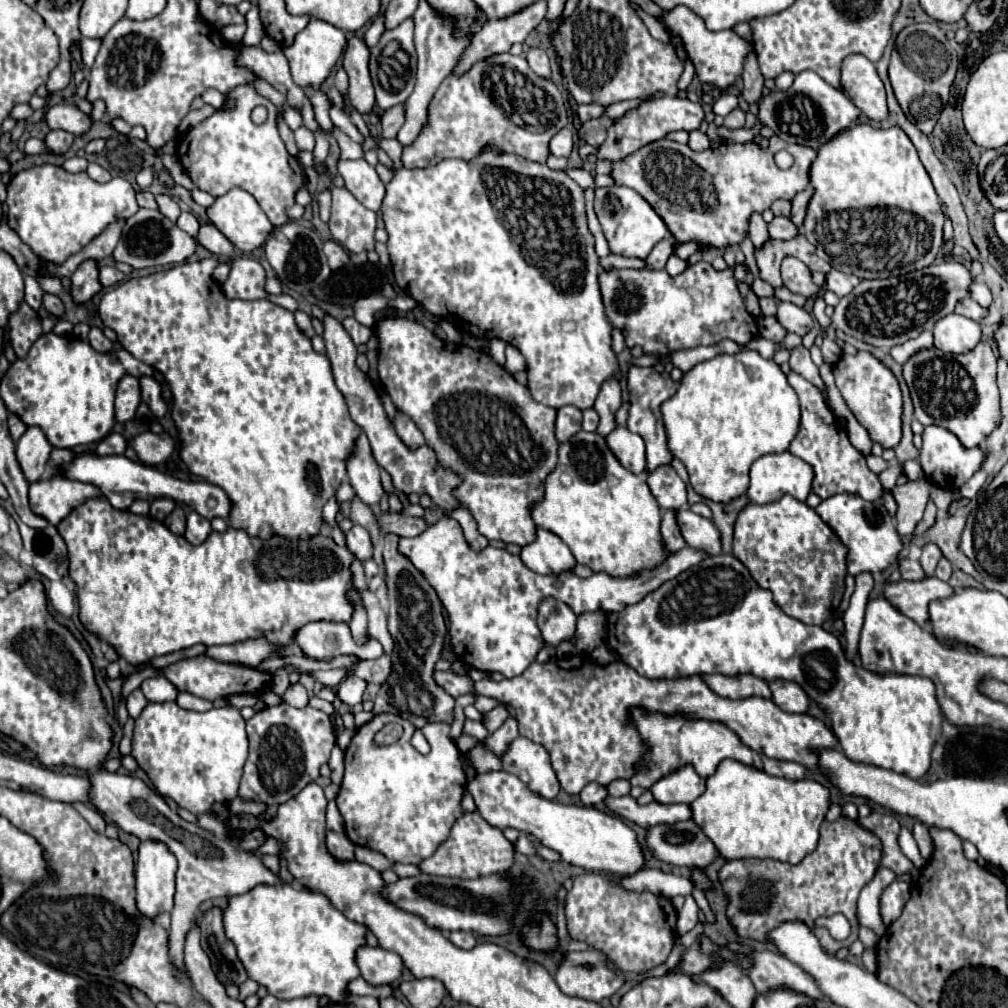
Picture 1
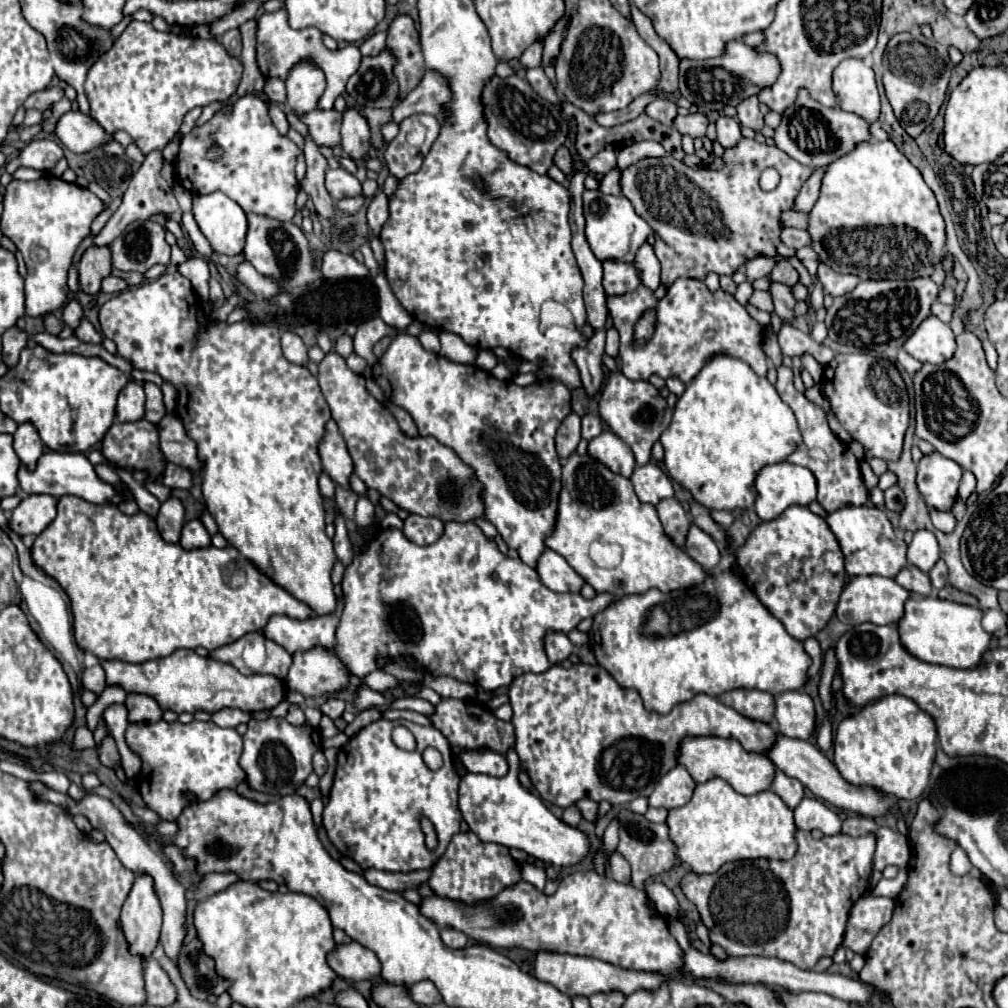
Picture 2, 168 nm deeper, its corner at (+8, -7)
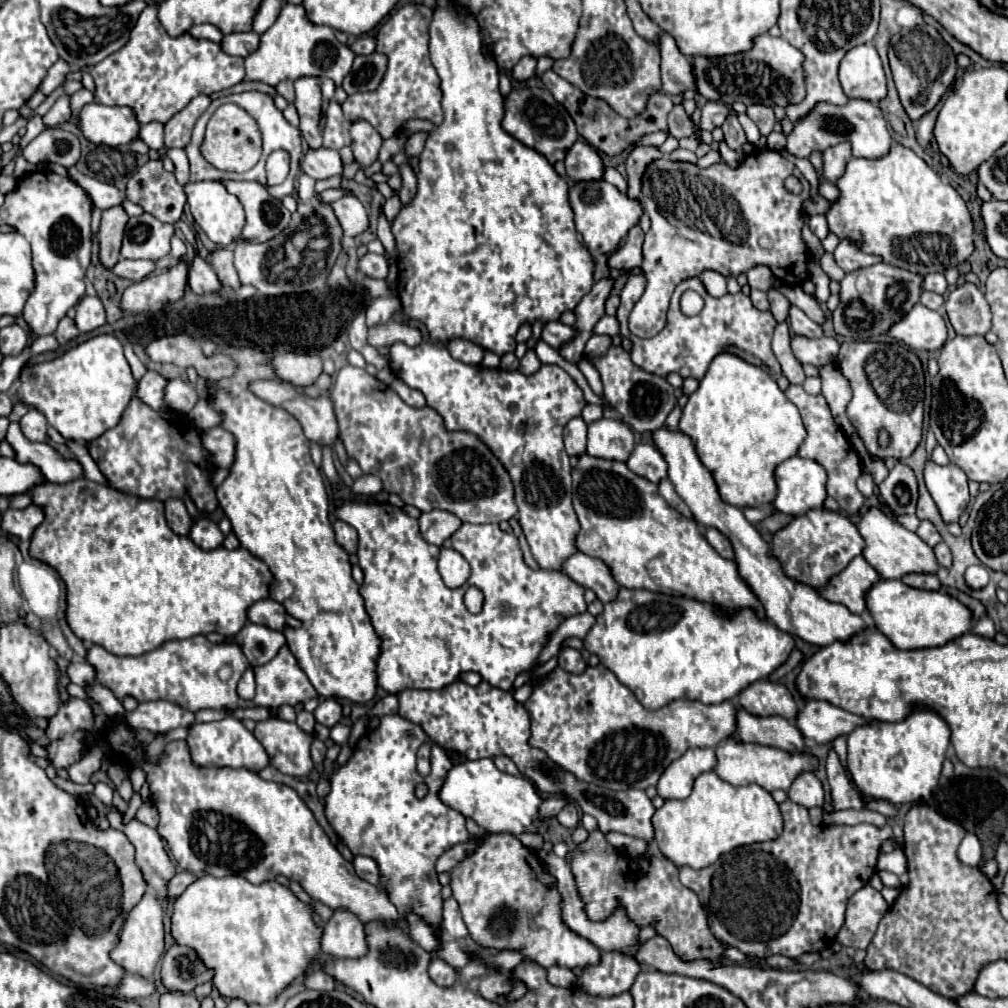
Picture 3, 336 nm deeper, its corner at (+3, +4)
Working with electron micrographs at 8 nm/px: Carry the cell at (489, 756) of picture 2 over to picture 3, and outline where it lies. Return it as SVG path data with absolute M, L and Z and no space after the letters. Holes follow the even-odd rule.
M504 754L494 756L494 764L496 764L496 766L498 766L498 770L502 770L502 772L508 772L508 774L518 774L518 776L520 776L518 768L514 766L514 762L512 762L508 756L504 756Z

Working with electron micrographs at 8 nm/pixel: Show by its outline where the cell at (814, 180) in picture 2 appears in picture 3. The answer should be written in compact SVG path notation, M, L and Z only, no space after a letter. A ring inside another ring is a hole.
M842 142L842 146L830 146L830 150L822 152L822 180L836 182L846 168L846 162L852 158L850 146Z

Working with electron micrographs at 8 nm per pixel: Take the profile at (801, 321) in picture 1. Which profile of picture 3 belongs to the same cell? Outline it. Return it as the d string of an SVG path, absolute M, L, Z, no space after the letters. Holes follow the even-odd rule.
M794 334L792 340L792 352L794 356L802 362L802 364L814 364L814 366L824 366L836 360L838 354L838 340L836 338L828 338L828 336L820 336L820 338L808 338L808 336L800 336Z

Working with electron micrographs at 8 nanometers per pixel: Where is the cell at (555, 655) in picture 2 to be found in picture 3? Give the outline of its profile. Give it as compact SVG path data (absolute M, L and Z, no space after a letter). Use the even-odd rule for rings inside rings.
M562 648L560 654L558 654L558 664L566 670L566 672L572 672L572 674L580 674L584 668L586 668L586 662L582 660L580 652L576 648Z

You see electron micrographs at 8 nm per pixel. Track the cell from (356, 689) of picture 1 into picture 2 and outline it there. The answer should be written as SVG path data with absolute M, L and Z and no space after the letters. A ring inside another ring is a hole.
M329 697L321 707L319 707L319 711L323 713L323 715L327 715L329 719L337 719L337 717L341 717L341 713L343 713L343 709L345 709L345 703L341 701L341 699L337 699L337 697Z

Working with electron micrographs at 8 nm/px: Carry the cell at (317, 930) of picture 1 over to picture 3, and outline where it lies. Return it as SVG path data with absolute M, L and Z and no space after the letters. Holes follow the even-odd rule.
M204 874L176 900L172 914L172 936L176 944L194 948L202 962L216 972L212 984L224 998L242 998L248 1004L272 1004L276 996L280 996L294 980L306 974L320 954L324 926L316 924L314 918L314 906L302 902L288 886L282 886L276 880L256 886L242 876L214 878Z

